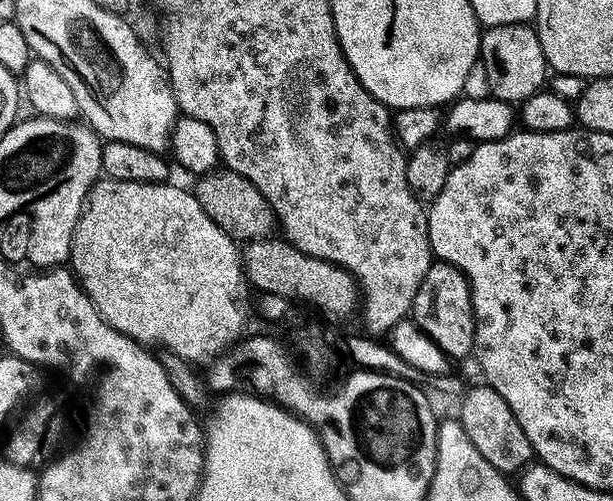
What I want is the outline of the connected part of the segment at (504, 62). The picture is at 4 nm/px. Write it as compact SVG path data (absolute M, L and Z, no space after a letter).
M502 24L489 26L480 36L479 65L484 65L484 78L488 81L487 93L491 97L519 104L545 89L549 77L548 61L542 56L542 44L538 41L535 29L531 25Z

